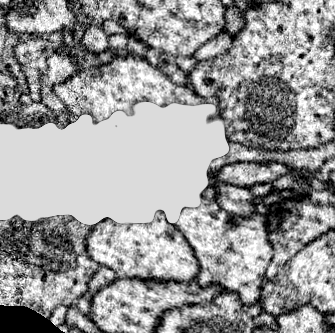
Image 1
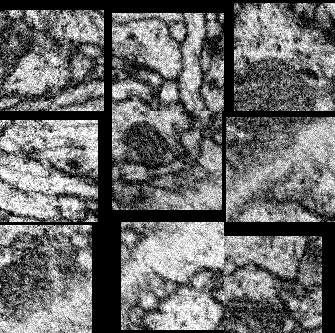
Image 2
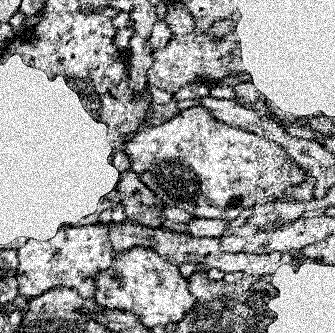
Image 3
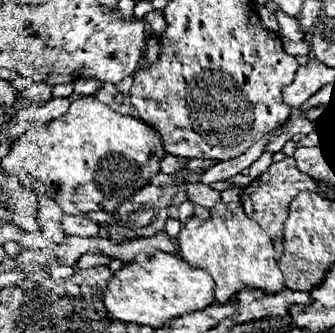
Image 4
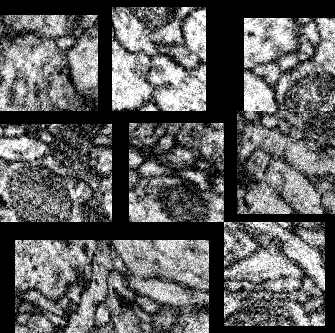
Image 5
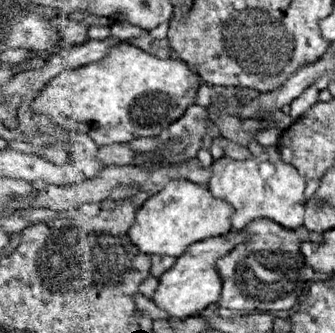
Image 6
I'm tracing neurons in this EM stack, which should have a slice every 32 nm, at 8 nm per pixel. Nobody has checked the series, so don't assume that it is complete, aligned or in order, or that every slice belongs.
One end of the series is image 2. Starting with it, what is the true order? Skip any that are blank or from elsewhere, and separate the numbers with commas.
2, 5, 3, 6, 4, 1

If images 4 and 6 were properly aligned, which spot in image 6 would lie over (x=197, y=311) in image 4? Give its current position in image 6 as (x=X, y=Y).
(x=216, y=235)

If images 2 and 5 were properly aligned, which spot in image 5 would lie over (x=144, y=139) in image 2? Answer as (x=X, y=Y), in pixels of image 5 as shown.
(x=187, y=210)

